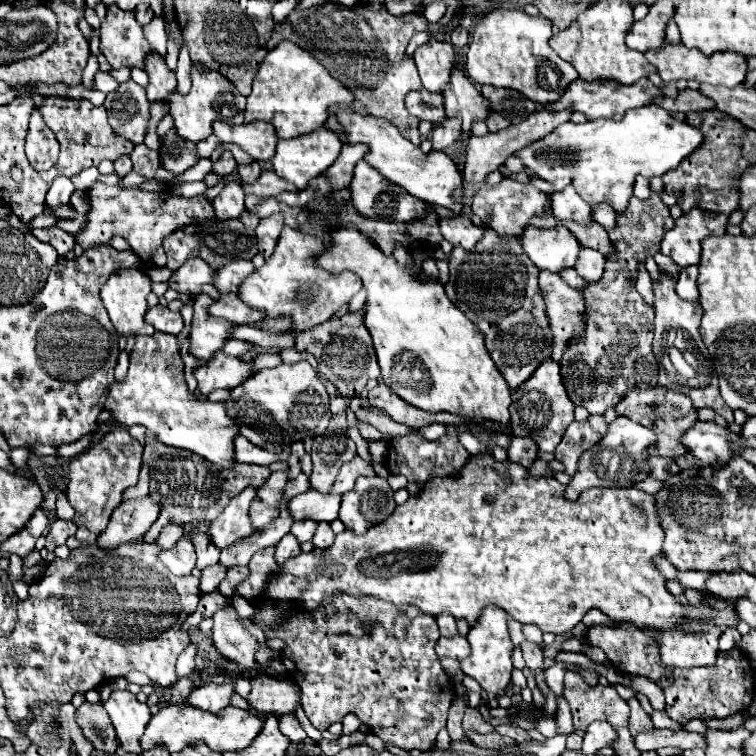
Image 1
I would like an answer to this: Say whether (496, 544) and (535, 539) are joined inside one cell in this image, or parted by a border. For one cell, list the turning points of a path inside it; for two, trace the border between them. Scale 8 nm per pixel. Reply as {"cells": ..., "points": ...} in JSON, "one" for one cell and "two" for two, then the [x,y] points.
{"cells":"one","points":[[516,539]]}

